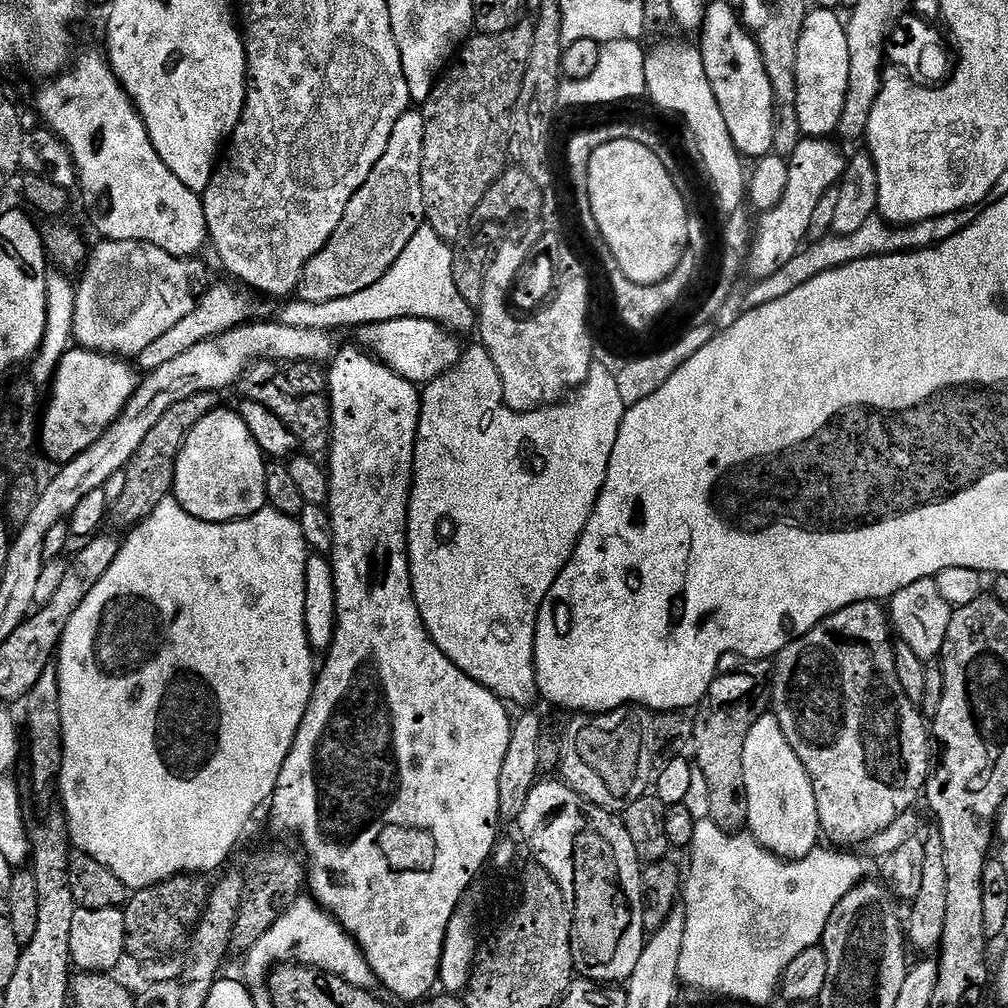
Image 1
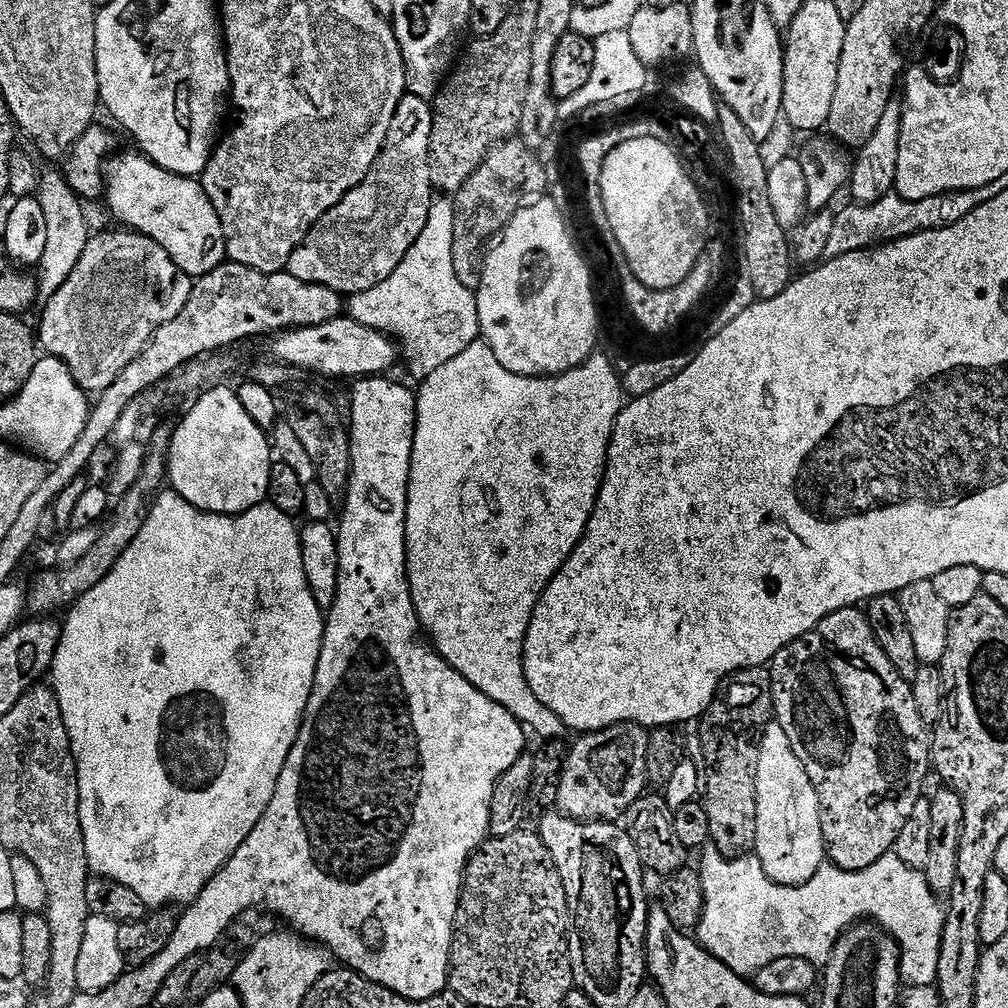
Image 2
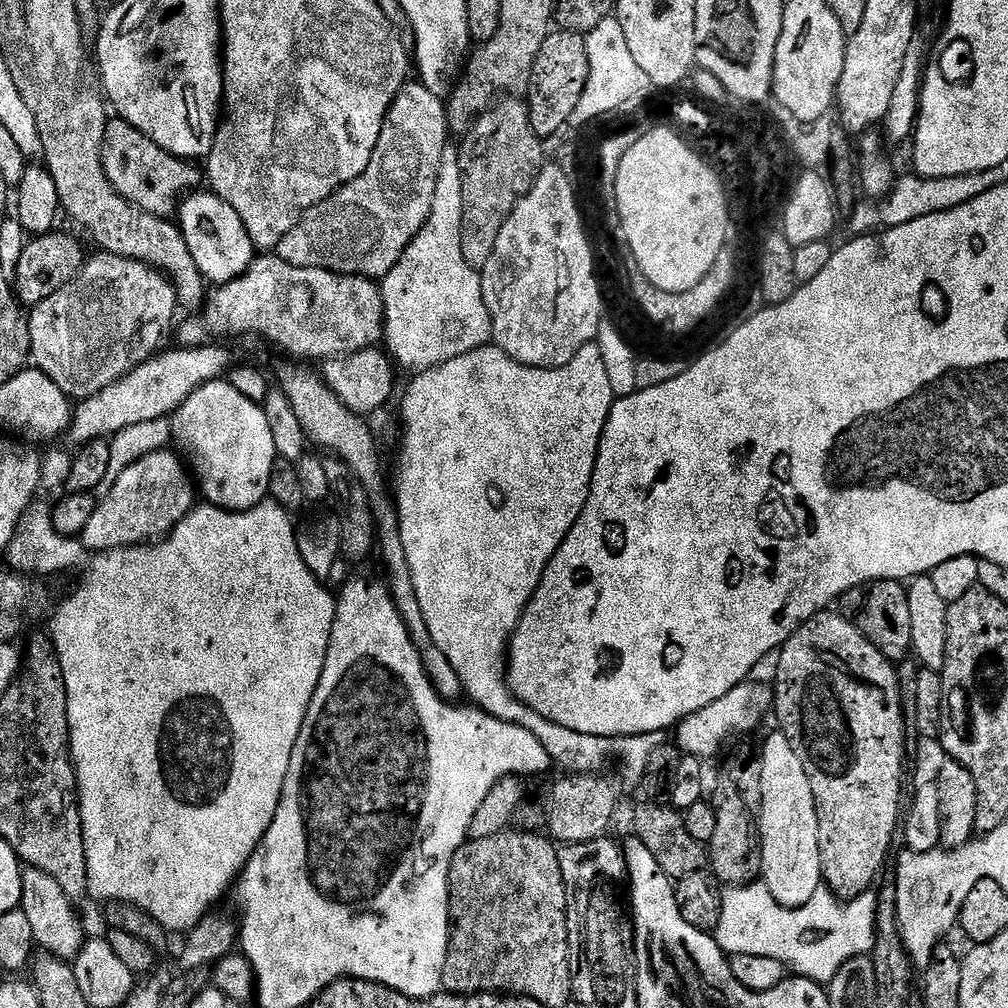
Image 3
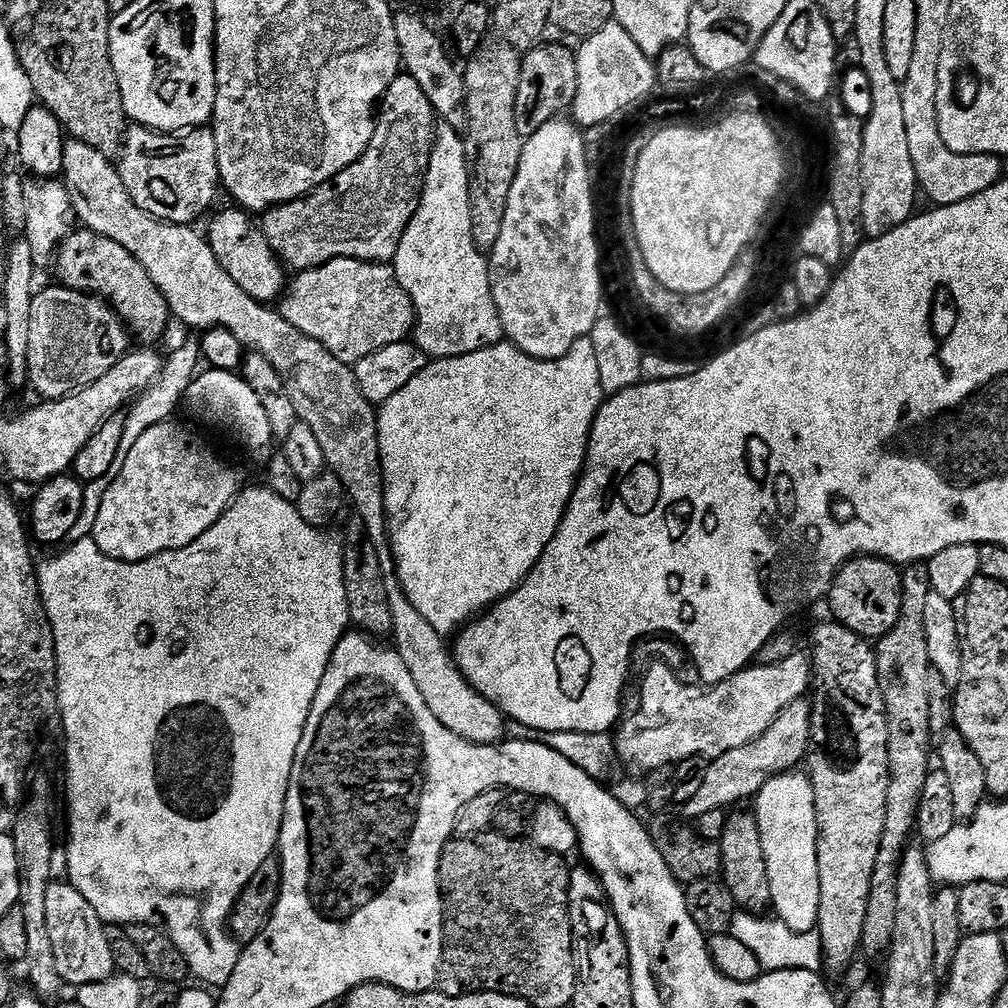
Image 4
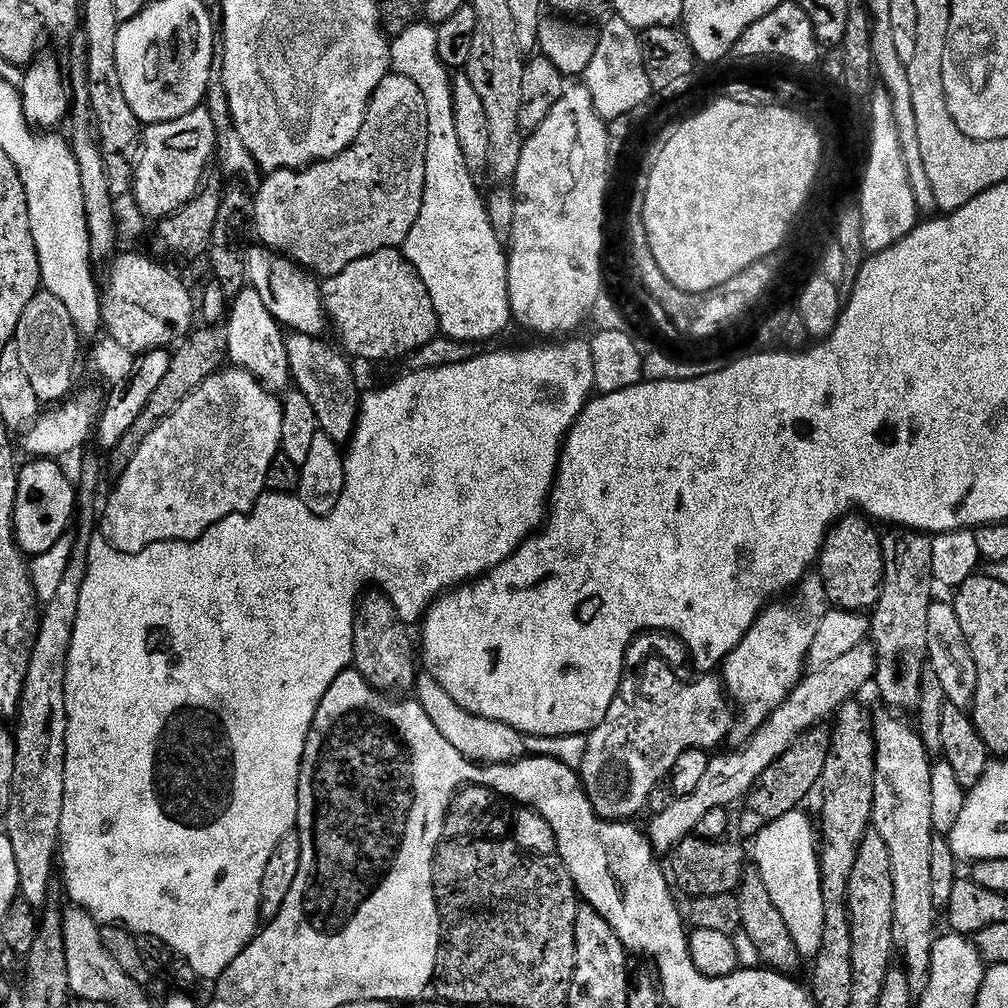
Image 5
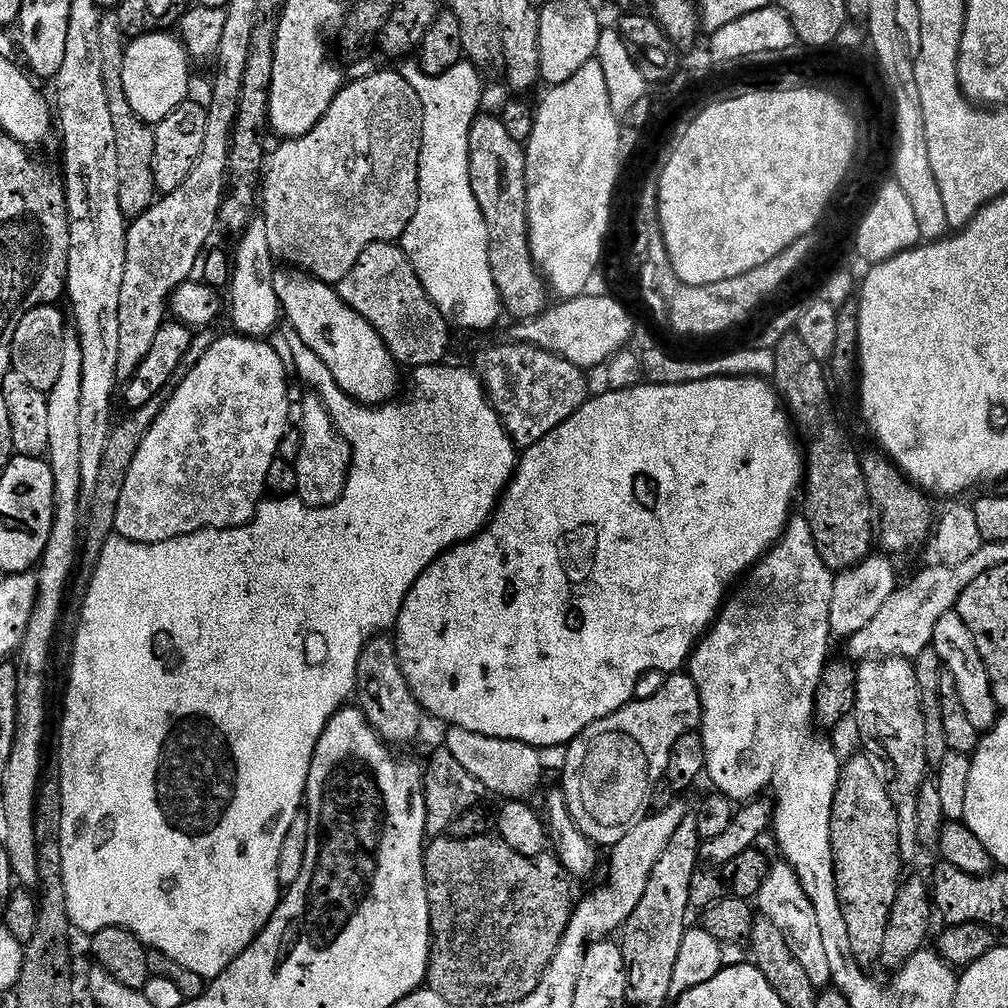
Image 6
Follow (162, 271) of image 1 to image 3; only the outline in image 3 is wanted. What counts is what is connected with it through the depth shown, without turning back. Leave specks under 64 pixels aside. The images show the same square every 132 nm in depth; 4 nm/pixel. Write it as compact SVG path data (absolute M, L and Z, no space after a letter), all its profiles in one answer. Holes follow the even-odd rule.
M105 251L99 255L91 257L58 294L35 305L28 316L31 363L72 402L98 394L134 365L155 356L168 323L177 319L176 287L171 280L140 260Z

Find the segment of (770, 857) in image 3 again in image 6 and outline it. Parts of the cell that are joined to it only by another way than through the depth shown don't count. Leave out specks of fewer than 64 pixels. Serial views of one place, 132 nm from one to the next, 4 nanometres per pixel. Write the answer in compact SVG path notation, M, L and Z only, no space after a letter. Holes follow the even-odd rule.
M783 862L773 863L768 869L760 893L754 898L759 915L769 920L782 934L786 934L786 942L790 942L790 950L794 950L794 958L806 969L810 982L818 990L823 990L832 984L830 965L824 953L824 943L814 914L814 906L810 906L810 898L806 898L806 890L798 882L794 870Z

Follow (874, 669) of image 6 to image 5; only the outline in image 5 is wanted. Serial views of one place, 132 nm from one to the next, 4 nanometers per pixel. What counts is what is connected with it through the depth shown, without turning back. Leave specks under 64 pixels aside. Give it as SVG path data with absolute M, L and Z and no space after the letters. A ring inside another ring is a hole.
M883 710L884 712L875 713L874 723L872 725L872 735L876 738L876 784L874 786L874 808L872 810L872 819L870 821L871 827L882 838L882 842L886 842L886 850L890 850L890 874L894 874L894 942L896 943L896 950L899 959L902 961L903 967L908 974L908 981L910 982L910 990L913 994L919 994L926 990L926 982L928 981L928 971L930 970L930 954L932 953L932 941L934 939L934 933L936 928L936 916L938 916L938 910L934 906L934 897L932 893L930 874L930 865L932 852L934 846L932 845L933 830L930 818L932 817L932 795L930 794L930 774L932 773L933 761L928 755L926 746L922 742L919 731L915 727L912 728L904 720L899 720L899 715L893 714L891 711Z

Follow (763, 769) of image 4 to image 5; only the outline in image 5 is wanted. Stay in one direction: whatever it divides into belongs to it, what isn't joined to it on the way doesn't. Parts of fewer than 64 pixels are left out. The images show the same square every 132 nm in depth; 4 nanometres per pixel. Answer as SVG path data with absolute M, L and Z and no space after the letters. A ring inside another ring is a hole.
M865 642L854 646L854 650L850 650L850 654L842 654L842 658L837 658L835 662L830 662L830 666L822 666L822 670L817 672L809 671L807 675L801 679L796 685L796 689L789 692L788 697L782 702L782 706L778 706L770 714L770 718L764 723L760 729L749 737L743 744L739 745L729 756L713 755L710 759L710 767L706 770L702 782L691 794L678 796L674 802L670 802L667 810L662 810L662 814L652 816L650 822L652 825L646 828L648 840L652 843L652 851L657 854L671 854L673 850L679 846L688 836L695 833L696 827L700 819L710 810L718 810L719 808L731 809L732 804L739 805L744 797L748 795L749 790L758 782L758 778L762 778L770 766L774 766L774 762L778 762L778 758L782 758L782 754L786 754L786 750L790 750L790 746L794 746L794 742L804 732L825 723L824 719L835 717L840 711L843 704L849 703L853 699L855 692L860 692L864 687L873 683L876 674L876 650L871 643Z

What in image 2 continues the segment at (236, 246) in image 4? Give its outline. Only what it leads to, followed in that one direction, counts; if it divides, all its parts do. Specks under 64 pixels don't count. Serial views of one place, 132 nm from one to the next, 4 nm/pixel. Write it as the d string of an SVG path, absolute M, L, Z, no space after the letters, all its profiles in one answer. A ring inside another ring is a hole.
M133 150L124 158L109 163L106 170L107 200L114 219L121 220L124 223L121 225L131 231L141 232L161 244L187 276L205 276L225 263L228 247L222 222L199 179L168 172Z

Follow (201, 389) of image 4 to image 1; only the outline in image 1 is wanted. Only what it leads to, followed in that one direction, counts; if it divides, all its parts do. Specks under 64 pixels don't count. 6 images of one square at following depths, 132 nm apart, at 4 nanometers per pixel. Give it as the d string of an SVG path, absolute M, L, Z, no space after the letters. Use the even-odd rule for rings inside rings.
M217 406L190 430L178 454L174 495L176 501L199 520L215 524L244 520L268 504L267 469L266 455L239 411Z

